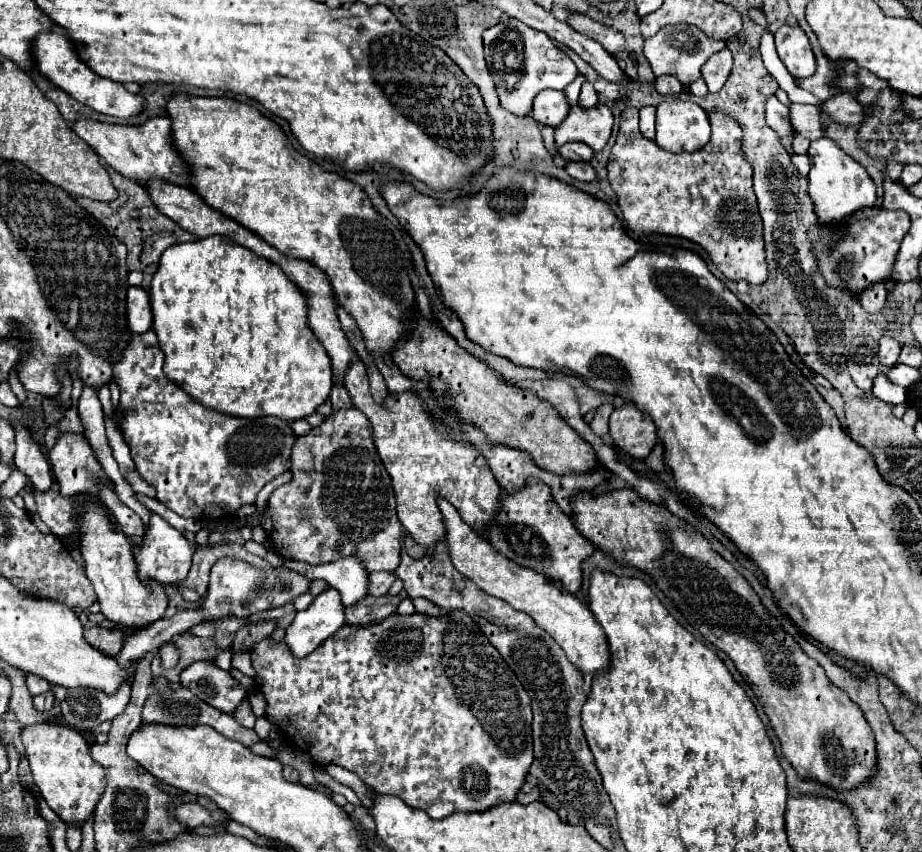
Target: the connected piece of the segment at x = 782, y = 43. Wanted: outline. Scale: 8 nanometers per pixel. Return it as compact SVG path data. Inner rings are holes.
M799 26L779 28L775 32L775 48L793 78L807 78L815 72L815 56L809 38Z

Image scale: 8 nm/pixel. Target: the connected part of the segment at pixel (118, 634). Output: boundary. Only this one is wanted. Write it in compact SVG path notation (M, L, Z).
M91 626L85 628L85 640L89 640L89 644L93 644L95 648L101 648L101 652L109 652L111 656L117 656L123 644L123 630Z

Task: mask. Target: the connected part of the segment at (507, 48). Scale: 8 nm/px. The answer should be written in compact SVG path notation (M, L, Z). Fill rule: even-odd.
M509 18L507 22L499 22L487 28L483 34L483 42L485 60L495 80L499 100L505 110L517 116L527 116L531 112L537 92L545 88L563 90L579 76L579 70L575 64L571 64L571 58L563 50L559 50L545 32L535 30L517 18Z

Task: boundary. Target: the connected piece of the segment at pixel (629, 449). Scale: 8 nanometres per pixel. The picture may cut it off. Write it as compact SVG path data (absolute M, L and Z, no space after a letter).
M633 404L615 408L609 418L609 436L613 446L633 458L647 458L657 442L653 420L639 412Z

